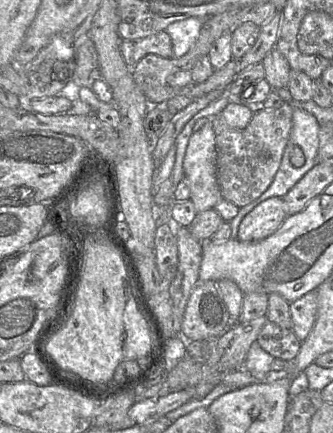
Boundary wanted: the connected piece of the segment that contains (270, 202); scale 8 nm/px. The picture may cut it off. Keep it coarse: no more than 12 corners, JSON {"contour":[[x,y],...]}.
{"contour":[[271,197],[241,221],[237,238],[257,242],[288,217],[284,200]]}

